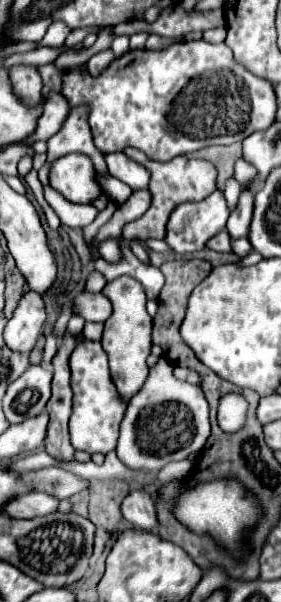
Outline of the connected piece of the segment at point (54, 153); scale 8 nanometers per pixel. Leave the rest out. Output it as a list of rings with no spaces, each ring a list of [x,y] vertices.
[[[74,106],[74,108],[70,108],[62,128],[48,140],[48,162],[38,172],[38,178],[40,178],[40,182],[44,186],[48,184],[50,162],[54,158],[70,154],[70,152],[88,154],[92,158],[97,172],[102,175],[109,174],[104,154],[92,142],[92,132],[90,132],[90,126],[88,126],[88,106]]]

